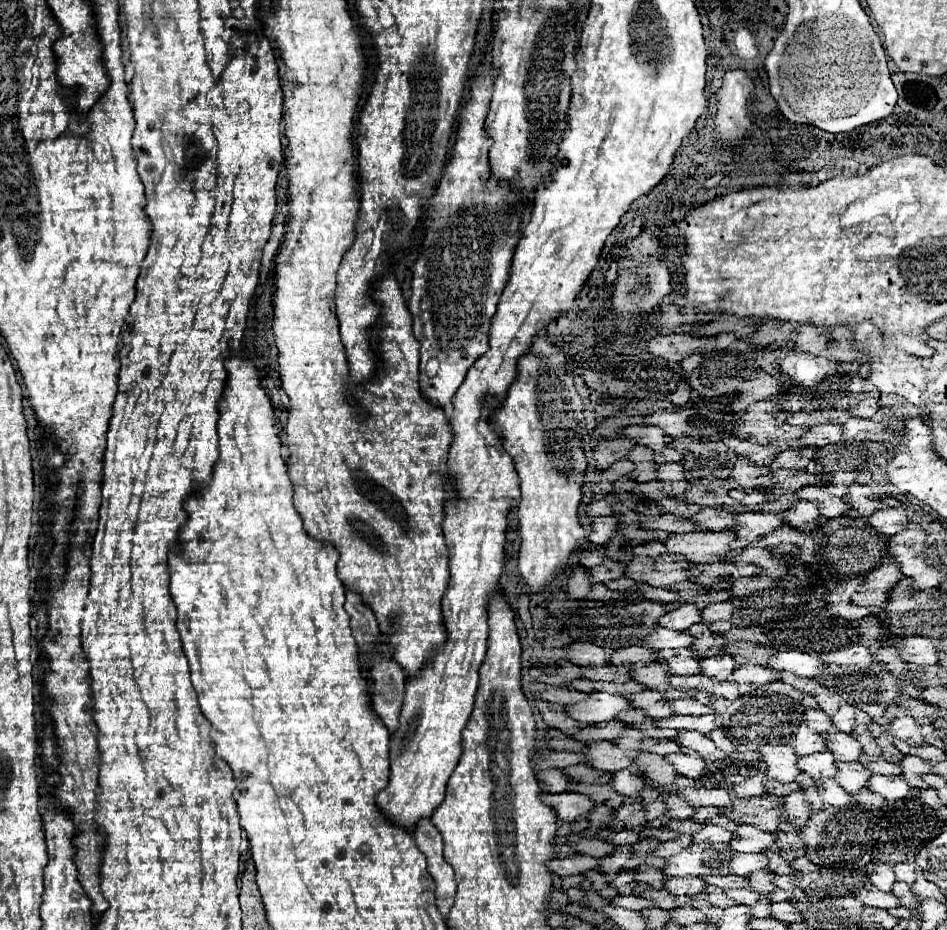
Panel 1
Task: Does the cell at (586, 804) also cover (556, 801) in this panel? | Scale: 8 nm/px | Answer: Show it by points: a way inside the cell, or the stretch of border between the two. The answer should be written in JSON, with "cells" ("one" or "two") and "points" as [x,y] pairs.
{"cells":"one","points":[[571,799]]}

